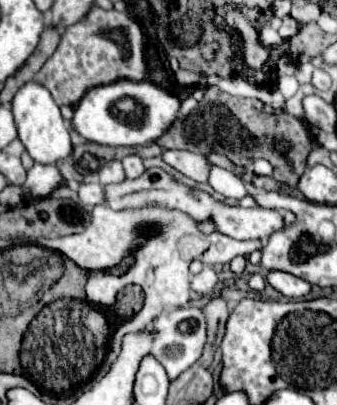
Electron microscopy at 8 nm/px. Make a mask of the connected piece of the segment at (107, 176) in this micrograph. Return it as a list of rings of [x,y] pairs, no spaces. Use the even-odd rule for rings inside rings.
[[[107,162],[99,168],[99,180],[101,184],[115,184],[115,182],[123,182],[125,174],[123,174],[123,164],[121,162]]]

